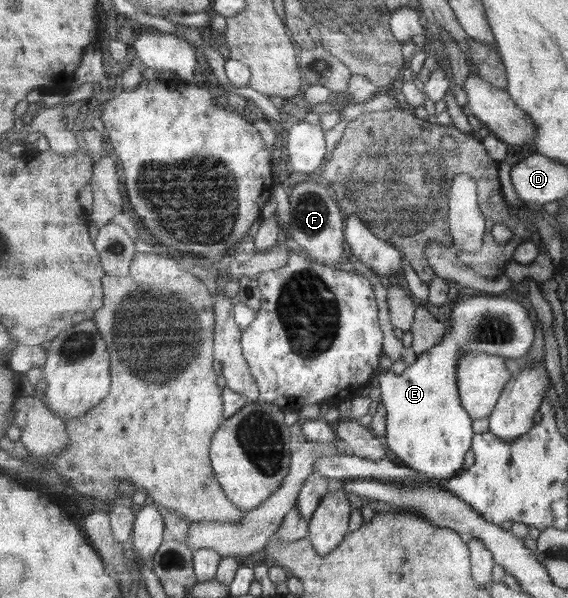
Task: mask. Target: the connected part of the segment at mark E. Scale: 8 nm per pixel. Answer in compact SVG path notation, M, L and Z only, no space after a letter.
M471 292L465 295L460 295L451 311L451 327L448 333L441 339L441 342L433 347L428 349L424 353L418 355L417 360L414 364L409 365L404 371L404 374L396 374L395 371L387 370L386 372L380 371L378 379L380 379L380 391L381 391L381 403L386 406L386 409L389 413L389 420L387 421L387 444L389 449L404 462L404 465L408 466L410 469L415 469L420 475L430 479L430 480L447 480L451 477L458 475L458 473L464 467L464 457L466 453L473 449L473 437L474 429L472 429L472 420L471 415L466 411L466 408L463 406L461 400L461 394L458 390L458 375L456 375L459 368L459 361L461 361L461 355L467 351L477 351L478 353L489 353L490 355L502 356L503 358L515 359L517 361L522 361L525 359L528 351L532 349L534 345L534 339L536 339L536 329L534 329L534 321L530 319L528 311L524 305L520 305L518 301L512 301L512 299L504 299L502 295L492 296L490 294L484 294L480 292Z

